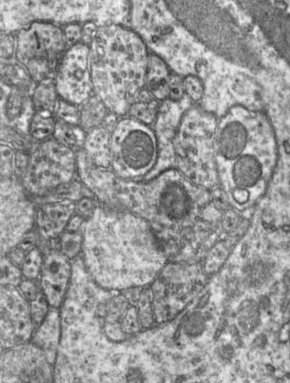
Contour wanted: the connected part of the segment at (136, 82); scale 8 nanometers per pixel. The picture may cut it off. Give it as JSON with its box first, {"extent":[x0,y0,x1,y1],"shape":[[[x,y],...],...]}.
{"extent":[88,24,149,117],"shape":[[[110,24],[100,26],[91,41],[88,67],[92,93],[101,99],[108,111],[119,117],[128,116],[130,104],[136,94],[145,88],[149,50],[142,38],[133,30]]]}

